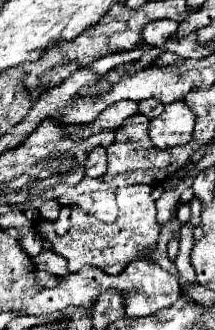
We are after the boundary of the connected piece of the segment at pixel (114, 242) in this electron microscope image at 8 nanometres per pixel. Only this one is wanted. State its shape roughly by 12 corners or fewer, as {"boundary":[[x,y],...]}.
{"boundary":[[152,185],[118,193],[112,225],[74,206],[70,229],[38,231],[68,261],[118,275],[160,233]]}

